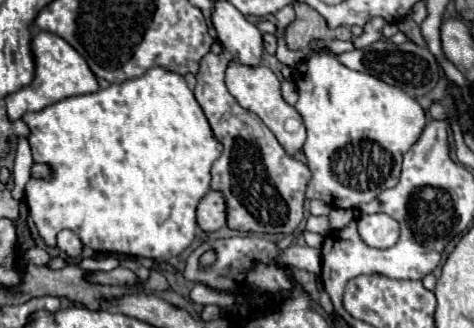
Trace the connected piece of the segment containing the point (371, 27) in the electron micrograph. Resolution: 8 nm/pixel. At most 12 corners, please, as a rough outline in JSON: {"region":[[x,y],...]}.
{"region":[[382,17],[370,19],[364,33],[352,41],[354,47],[382,39],[386,25]]}

